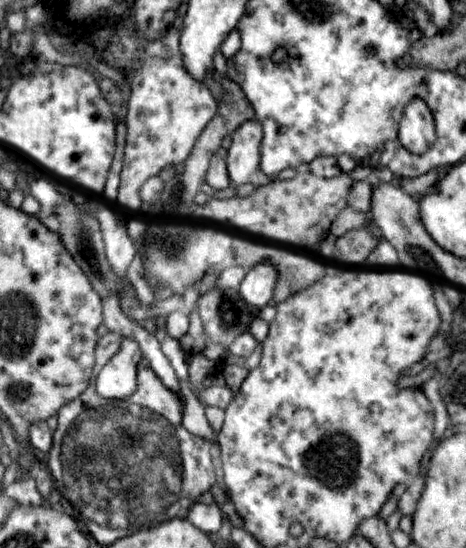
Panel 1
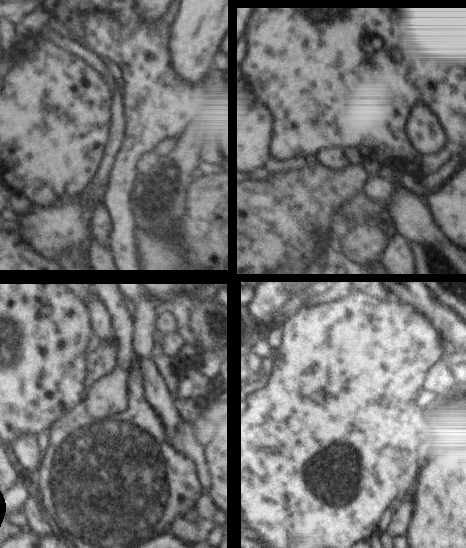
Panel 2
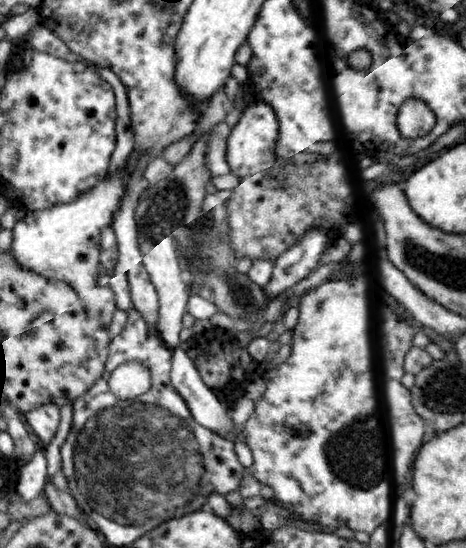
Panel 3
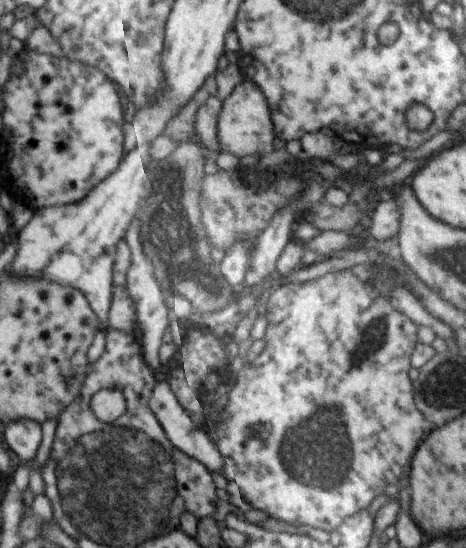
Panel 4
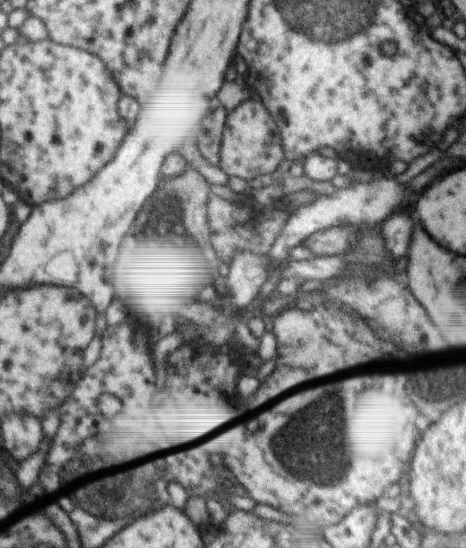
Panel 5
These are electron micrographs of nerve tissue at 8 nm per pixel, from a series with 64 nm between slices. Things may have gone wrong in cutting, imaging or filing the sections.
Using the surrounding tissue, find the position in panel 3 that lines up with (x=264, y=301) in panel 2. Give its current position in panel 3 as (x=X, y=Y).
(x=280, y=282)

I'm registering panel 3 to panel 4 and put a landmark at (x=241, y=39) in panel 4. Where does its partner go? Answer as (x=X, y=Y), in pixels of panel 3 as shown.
(x=253, y=58)

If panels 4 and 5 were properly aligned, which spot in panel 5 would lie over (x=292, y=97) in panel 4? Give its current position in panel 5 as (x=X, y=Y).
(x=298, y=117)

